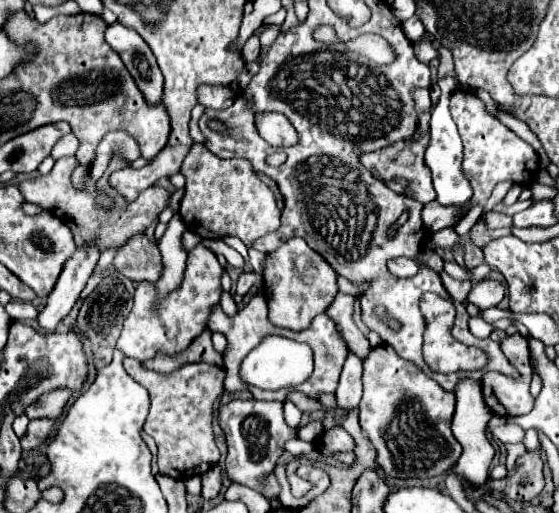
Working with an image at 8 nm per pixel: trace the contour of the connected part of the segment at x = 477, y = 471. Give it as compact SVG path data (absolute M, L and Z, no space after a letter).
M472 378L458 380L454 394L456 394L456 412L454 412L454 420L452 420L452 432L454 432L456 440L462 444L462 456L458 458L454 472L464 482L468 482L474 490L478 490L480 486L484 486L488 482L488 468L490 468L490 462L494 456L494 448L486 438L486 426L494 412L486 406L478 380L472 380Z

